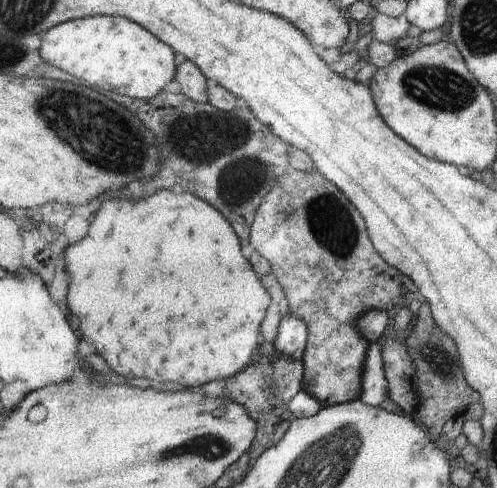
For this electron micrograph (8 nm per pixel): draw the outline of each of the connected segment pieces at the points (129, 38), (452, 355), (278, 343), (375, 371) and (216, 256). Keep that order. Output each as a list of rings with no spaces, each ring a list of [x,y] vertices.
[[[97,15],[82,19],[65,22],[51,32],[44,34],[43,46],[39,48],[39,54],[43,56],[49,64],[55,68],[69,72],[77,78],[83,78],[85,82],[91,82],[93,86],[99,86],[103,90],[113,90],[119,92],[121,96],[131,96],[131,98],[155,98],[169,82],[175,80],[177,68],[180,60],[175,58],[176,52],[165,44],[159,37],[153,36],[149,30],[143,26],[127,20],[121,16]]]
[[[427,302],[419,306],[415,326],[409,327],[410,333],[403,339],[407,348],[407,356],[411,360],[411,368],[415,370],[415,416],[417,420],[427,428],[427,434],[431,439],[440,439],[440,428],[442,423],[449,418],[462,416],[465,408],[479,401],[479,394],[471,390],[461,372],[459,372],[459,354],[455,350],[455,342],[439,332],[439,328],[433,322]]]
[[[285,314],[279,321],[275,340],[272,342],[273,355],[299,361],[307,340],[307,326],[293,314]]]
[[[369,342],[363,358],[359,400],[363,404],[378,407],[388,397],[388,386],[382,371],[378,342]]]
[[[159,190],[149,198],[141,200],[107,200],[103,202],[101,210],[90,222],[89,234],[83,242],[69,246],[65,250],[67,272],[71,276],[69,284],[69,294],[67,302],[71,310],[81,318],[81,330],[85,338],[91,338],[97,346],[97,352],[111,364],[111,368],[125,376],[125,378],[147,378],[159,384],[183,384],[183,386],[201,386],[201,384],[213,382],[220,378],[229,378],[241,372],[245,366],[249,365],[251,354],[257,348],[257,336],[259,336],[259,324],[262,324],[270,298],[267,290],[263,288],[260,278],[255,276],[255,272],[249,262],[241,256],[241,246],[237,240],[237,234],[229,221],[213,208],[207,201],[199,200],[198,196],[183,192],[177,194],[173,190]]]

